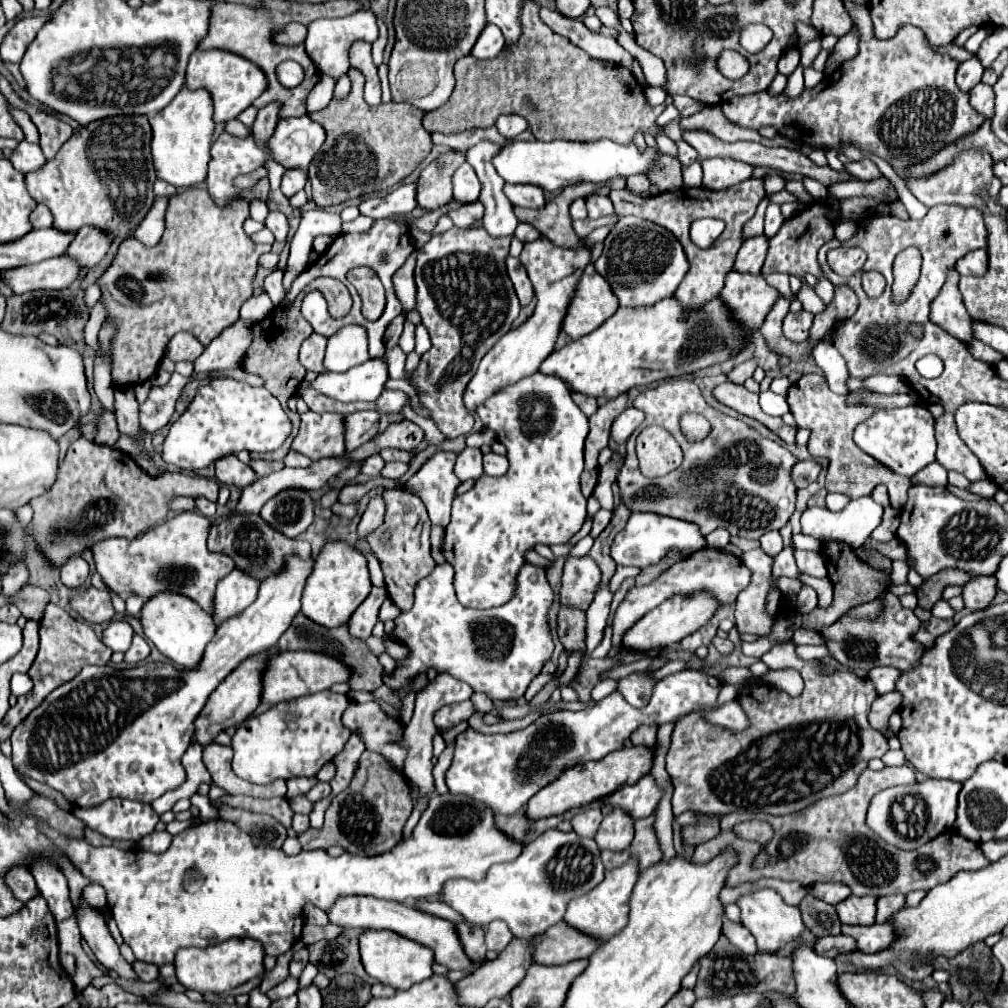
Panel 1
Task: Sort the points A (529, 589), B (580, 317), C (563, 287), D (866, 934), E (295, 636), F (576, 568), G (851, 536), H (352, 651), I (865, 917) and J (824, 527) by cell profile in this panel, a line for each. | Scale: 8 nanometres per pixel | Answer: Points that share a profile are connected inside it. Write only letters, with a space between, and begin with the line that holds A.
A
B
C
D
E H
F
G J
I

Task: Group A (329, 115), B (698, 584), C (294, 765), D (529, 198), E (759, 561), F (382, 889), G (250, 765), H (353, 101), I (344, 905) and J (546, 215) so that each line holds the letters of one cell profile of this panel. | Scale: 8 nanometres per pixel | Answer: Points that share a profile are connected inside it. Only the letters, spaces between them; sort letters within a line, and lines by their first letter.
A H
B
C G
D
E
F
I
J

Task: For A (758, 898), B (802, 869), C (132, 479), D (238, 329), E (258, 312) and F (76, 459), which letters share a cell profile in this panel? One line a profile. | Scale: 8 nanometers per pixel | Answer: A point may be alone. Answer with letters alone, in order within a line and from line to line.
A
B
C F
D
E

